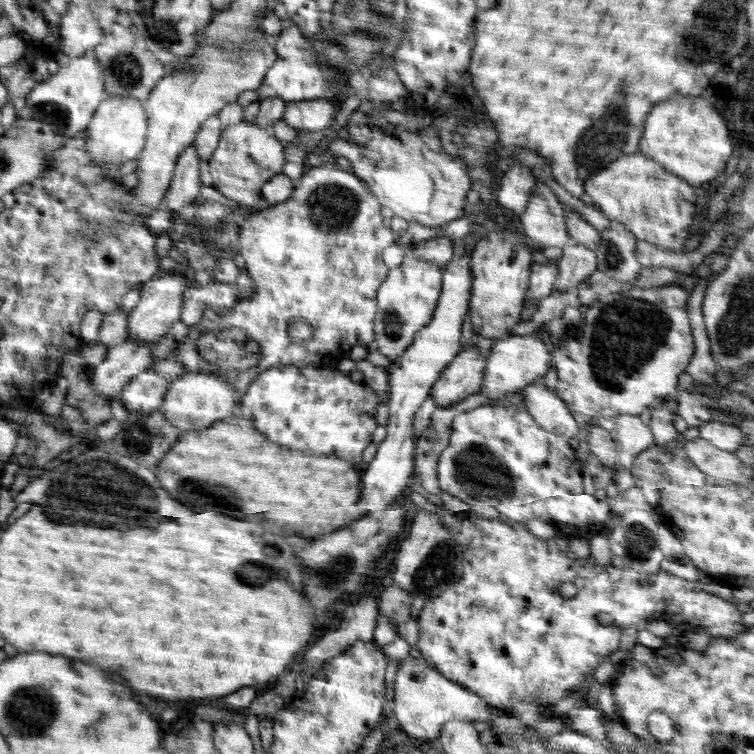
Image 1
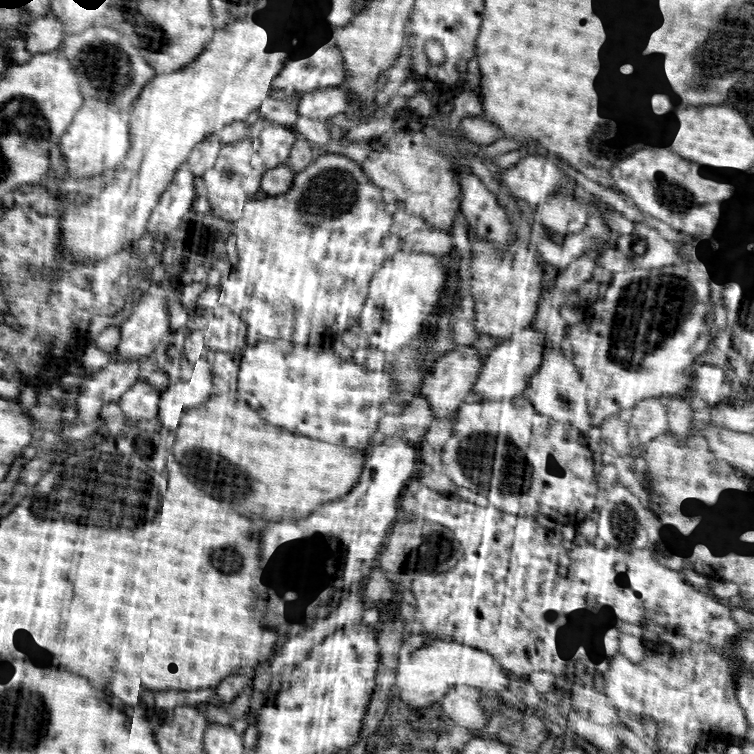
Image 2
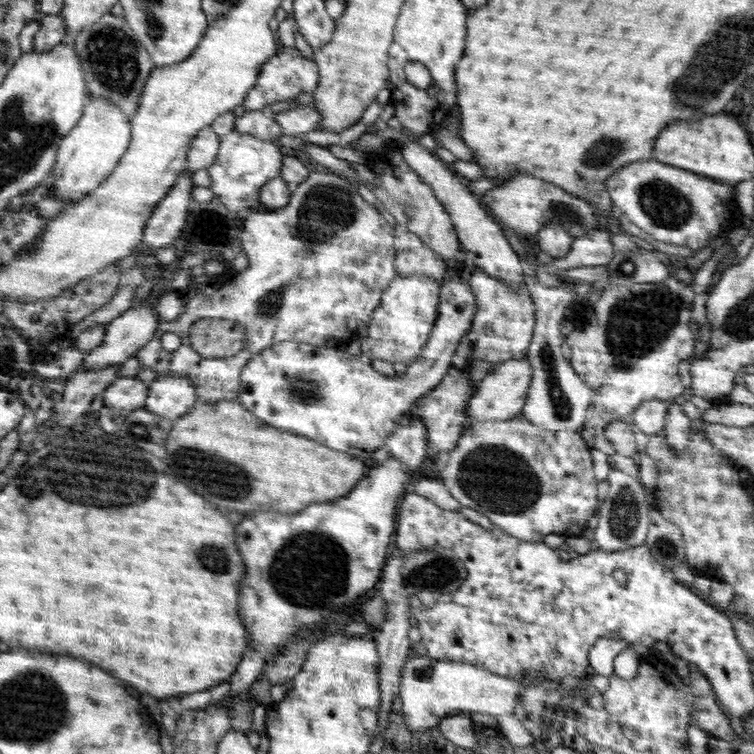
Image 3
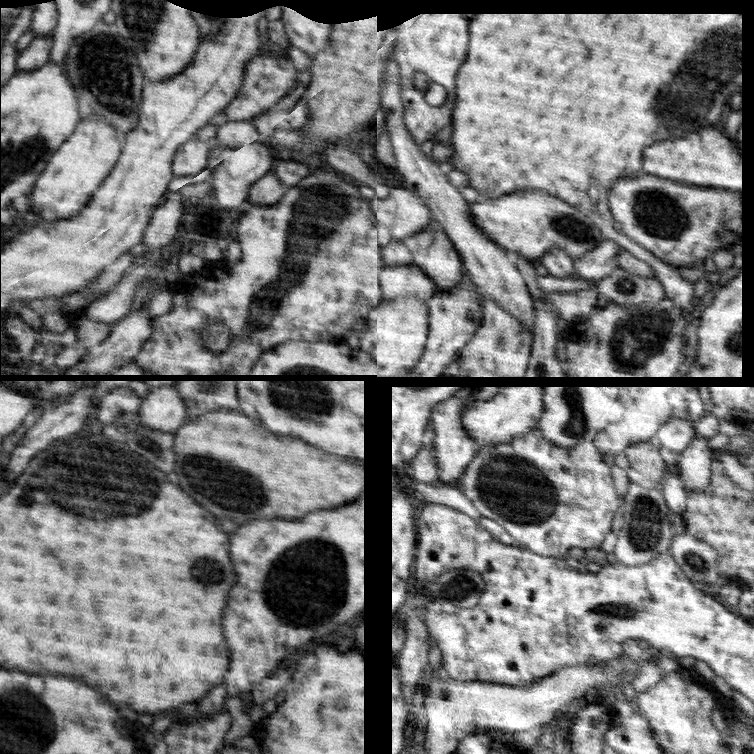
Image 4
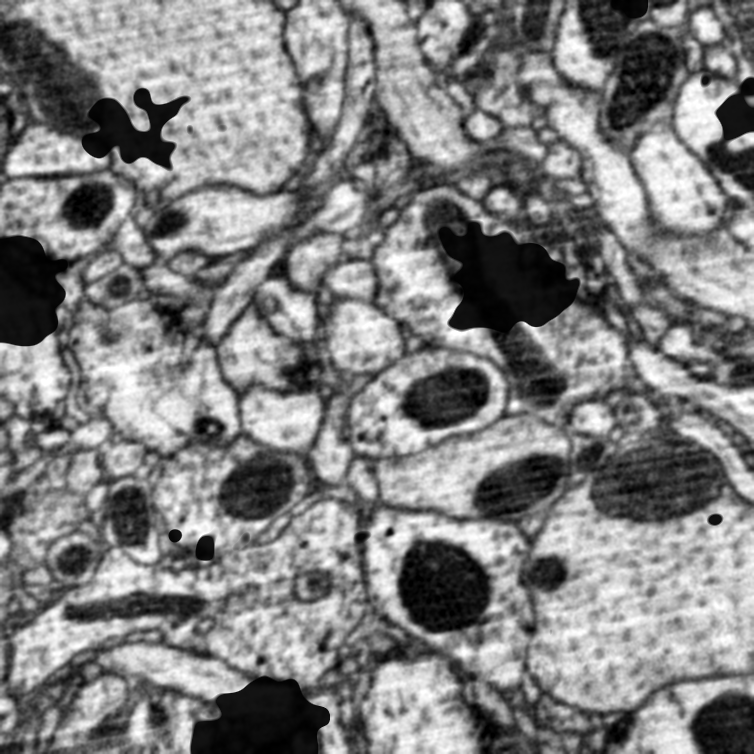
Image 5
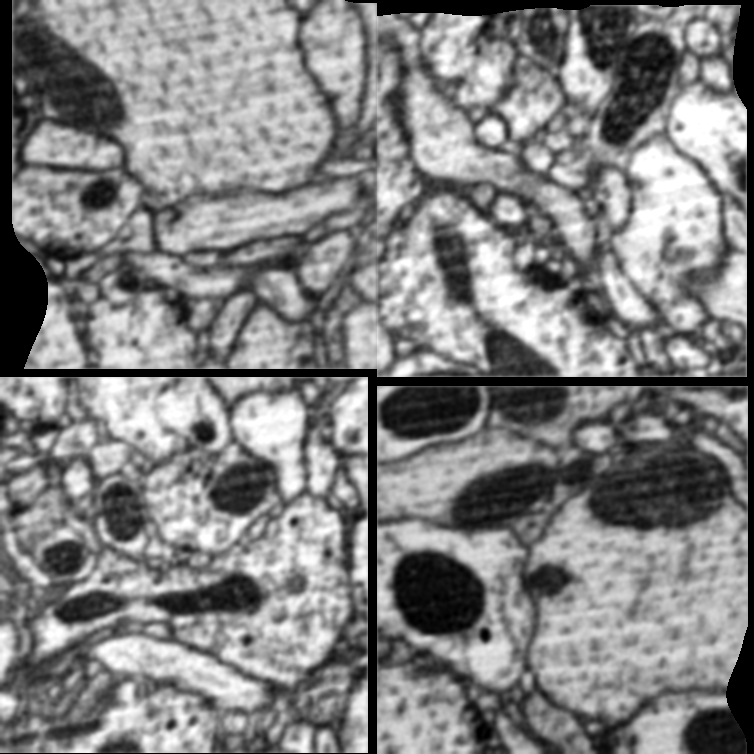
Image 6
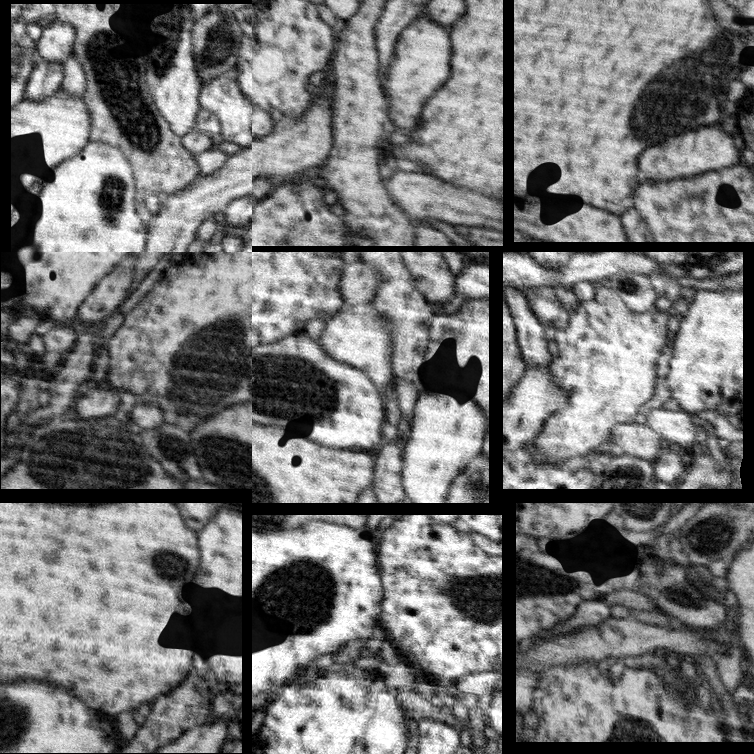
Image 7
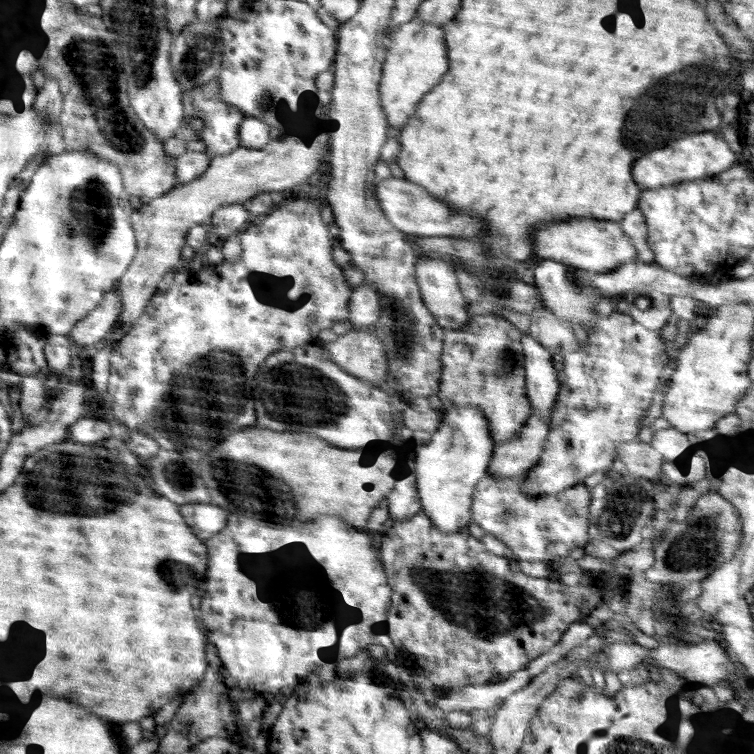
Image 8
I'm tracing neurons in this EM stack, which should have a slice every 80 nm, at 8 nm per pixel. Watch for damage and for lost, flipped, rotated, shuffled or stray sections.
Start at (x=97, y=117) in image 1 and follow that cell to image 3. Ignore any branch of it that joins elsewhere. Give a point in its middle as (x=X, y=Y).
(x=86, y=159)

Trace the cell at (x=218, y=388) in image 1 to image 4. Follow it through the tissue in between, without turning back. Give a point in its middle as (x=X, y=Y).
(x=163, y=408)

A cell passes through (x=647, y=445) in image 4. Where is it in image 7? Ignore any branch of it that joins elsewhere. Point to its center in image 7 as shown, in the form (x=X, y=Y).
(x=637, y=439)

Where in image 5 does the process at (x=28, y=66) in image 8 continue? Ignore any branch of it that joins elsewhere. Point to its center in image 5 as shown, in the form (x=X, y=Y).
(x=703, y=26)

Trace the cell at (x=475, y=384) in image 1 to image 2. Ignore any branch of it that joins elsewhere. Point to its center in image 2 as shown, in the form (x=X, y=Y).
(x=449, y=385)

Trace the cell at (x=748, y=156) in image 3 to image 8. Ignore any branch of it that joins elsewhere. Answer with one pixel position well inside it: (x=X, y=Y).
(x=698, y=157)

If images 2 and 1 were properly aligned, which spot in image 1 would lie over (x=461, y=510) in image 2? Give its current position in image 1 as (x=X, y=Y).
(x=469, y=526)

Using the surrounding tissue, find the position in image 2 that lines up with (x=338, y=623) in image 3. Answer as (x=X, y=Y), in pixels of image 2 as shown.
(x=336, y=618)

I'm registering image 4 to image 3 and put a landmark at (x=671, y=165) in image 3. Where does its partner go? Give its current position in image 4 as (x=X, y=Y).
(x=664, y=174)

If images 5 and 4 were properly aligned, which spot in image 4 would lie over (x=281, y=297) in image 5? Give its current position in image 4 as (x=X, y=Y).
(x=467, y=307)

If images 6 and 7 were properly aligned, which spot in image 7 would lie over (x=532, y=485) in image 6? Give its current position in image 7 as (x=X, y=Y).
(x=209, y=455)

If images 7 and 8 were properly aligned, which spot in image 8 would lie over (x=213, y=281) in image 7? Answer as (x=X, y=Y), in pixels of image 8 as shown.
(x=217, y=301)

